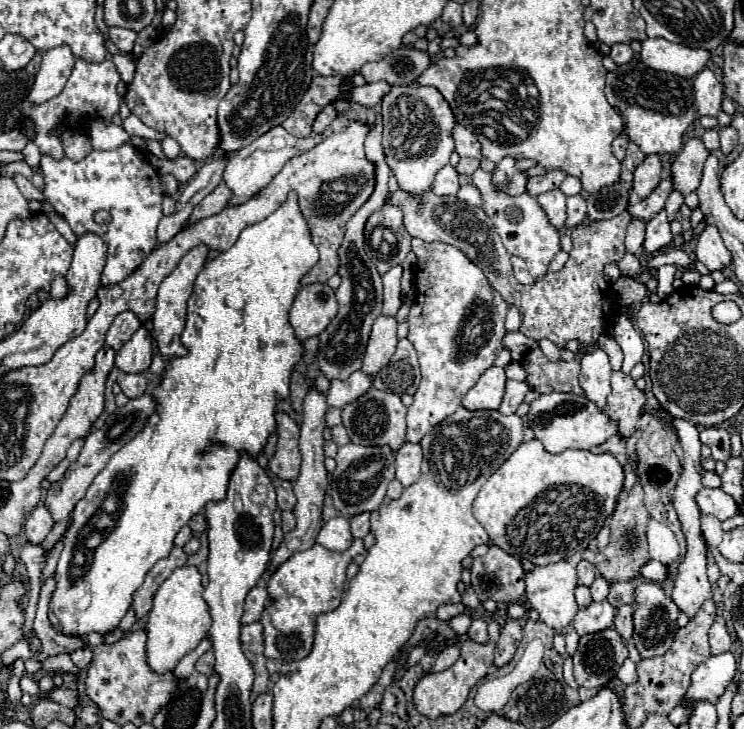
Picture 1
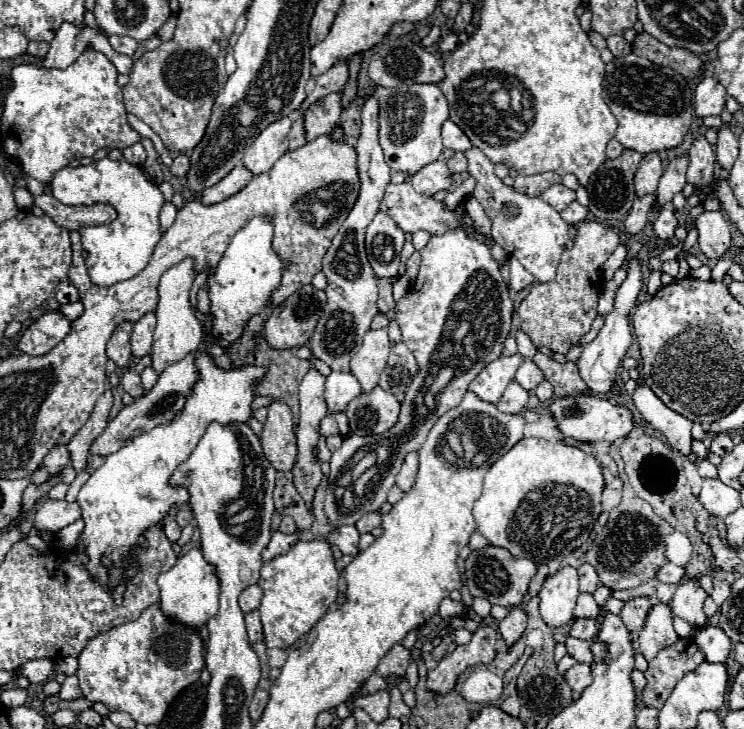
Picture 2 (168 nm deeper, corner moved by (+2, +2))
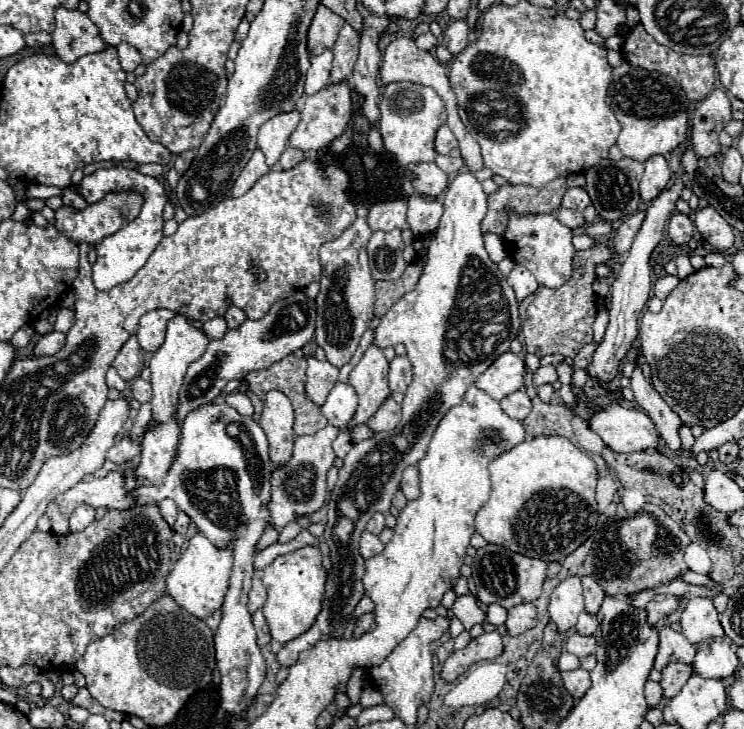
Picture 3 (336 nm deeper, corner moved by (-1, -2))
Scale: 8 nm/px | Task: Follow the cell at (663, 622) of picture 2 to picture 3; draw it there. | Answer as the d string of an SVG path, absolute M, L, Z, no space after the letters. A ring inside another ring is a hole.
M663 626L659 630L659 652L655 656L655 670L661 670L669 662L685 662L691 664L695 658L697 646L691 644L683 634L675 632L671 626Z

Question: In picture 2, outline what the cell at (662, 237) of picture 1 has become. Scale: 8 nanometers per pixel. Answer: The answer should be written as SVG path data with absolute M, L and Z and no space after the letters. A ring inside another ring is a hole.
M660 208L660 216L658 216L658 220L654 222L654 232L656 232L660 238L668 240L668 238L674 236L676 226L678 226L678 218L674 216L674 212L672 212L670 208Z

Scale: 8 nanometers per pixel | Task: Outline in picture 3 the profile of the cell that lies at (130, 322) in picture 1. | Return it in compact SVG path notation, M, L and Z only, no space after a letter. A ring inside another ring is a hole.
M131 336L121 346L113 366L115 366L115 370L119 372L119 376L125 382L129 382L129 380L133 380L133 378L137 378L141 374L141 370L143 370L143 350L137 344L137 336Z

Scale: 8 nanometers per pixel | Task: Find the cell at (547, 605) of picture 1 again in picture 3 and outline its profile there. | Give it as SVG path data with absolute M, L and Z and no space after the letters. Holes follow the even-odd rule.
M569 576L553 590L549 600L549 616L557 624L559 632L567 632L575 626L575 620L581 610L583 610L581 578Z

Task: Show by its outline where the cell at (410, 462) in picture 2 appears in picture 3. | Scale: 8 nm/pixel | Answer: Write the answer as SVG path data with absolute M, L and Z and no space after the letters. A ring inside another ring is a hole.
M411 464L403 470L403 480L401 480L401 492L405 494L407 500L419 498L419 470L417 464Z

